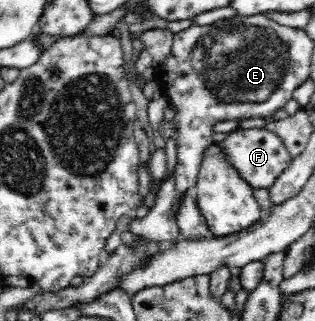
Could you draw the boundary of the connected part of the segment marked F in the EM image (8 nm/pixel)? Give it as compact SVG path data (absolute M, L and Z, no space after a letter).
M265 127L237 128L228 133L220 142L220 146L224 146L230 162L236 166L236 169L253 188L269 188L283 170L289 166L291 160L285 145Z

